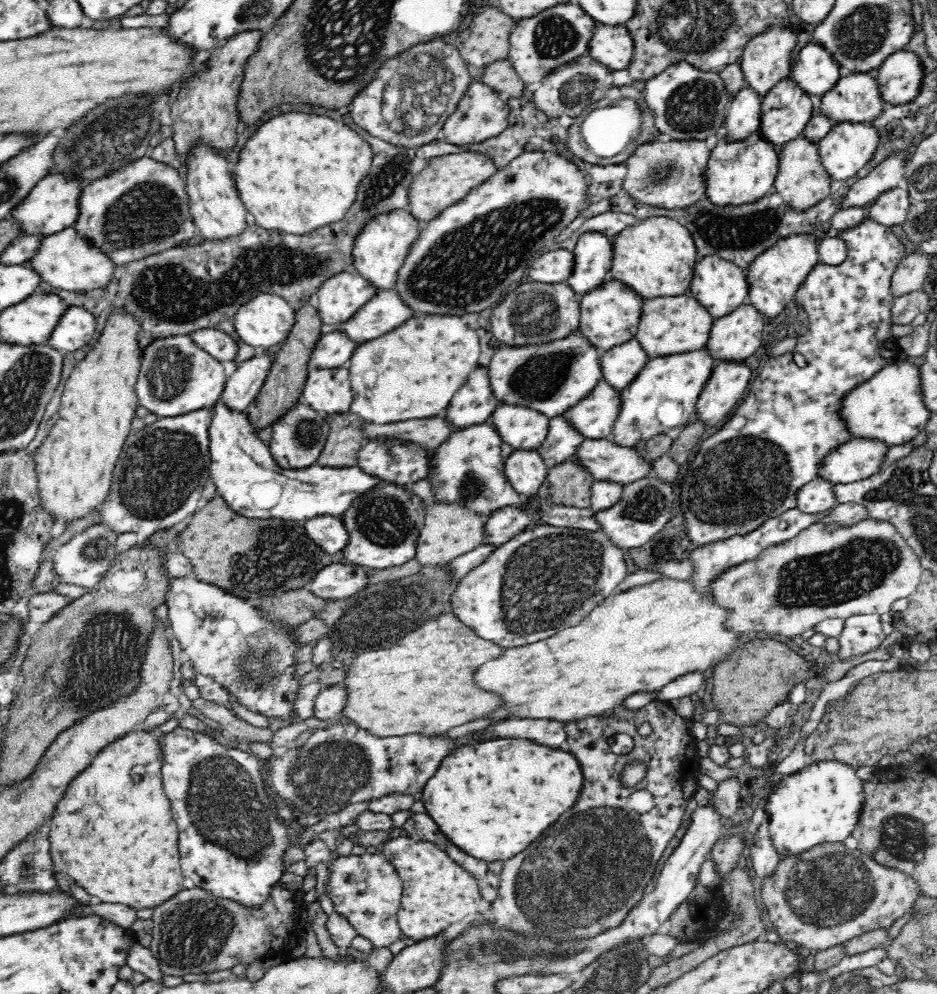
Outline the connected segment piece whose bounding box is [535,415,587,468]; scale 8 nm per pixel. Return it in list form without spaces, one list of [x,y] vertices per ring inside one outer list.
[[[566,415],[556,416],[550,420],[548,438],[544,440],[542,446],[535,449],[542,455],[548,468],[574,457],[580,444],[587,439]]]

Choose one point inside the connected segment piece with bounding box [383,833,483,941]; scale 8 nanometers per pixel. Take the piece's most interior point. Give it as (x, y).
(437, 893)

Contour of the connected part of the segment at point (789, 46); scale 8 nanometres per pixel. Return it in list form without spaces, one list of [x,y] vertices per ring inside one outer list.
[[[795,22],[788,25],[775,24],[753,36],[744,47],[742,67],[746,75],[746,84],[752,85],[760,95],[764,96],[777,82],[790,75],[792,69],[792,56],[798,44],[798,32]]]

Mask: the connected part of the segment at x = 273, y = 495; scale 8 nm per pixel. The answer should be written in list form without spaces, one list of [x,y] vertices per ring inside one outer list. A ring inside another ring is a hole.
[[[220,399],[212,408],[212,422],[209,425],[209,466],[210,480],[216,485],[217,494],[222,496],[228,506],[240,514],[252,518],[275,518],[305,522],[316,515],[342,515],[352,508],[356,498],[364,496],[374,488],[392,483],[384,481],[378,475],[367,473],[360,465],[327,467],[317,462],[306,468],[287,469],[274,459],[269,447],[264,444],[249,424],[249,417],[244,411],[228,407]]]

